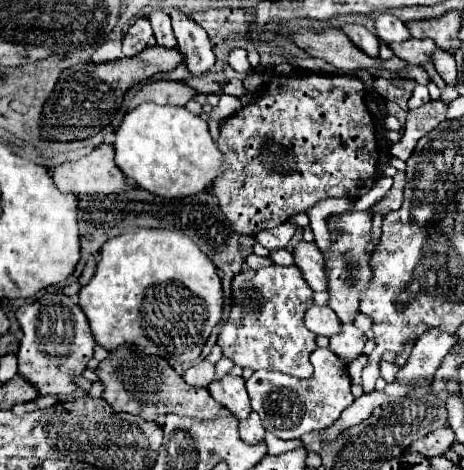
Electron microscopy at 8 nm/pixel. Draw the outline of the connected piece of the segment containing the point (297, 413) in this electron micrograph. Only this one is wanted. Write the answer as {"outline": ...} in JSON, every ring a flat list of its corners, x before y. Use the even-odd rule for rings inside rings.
{"outline":[[316,348,312,352,312,366,314,374,308,380,296,380,268,370,258,370,246,380,252,410,260,414,264,428,282,440,300,438,306,432,332,426,338,416,354,402,348,370,330,348]]}

